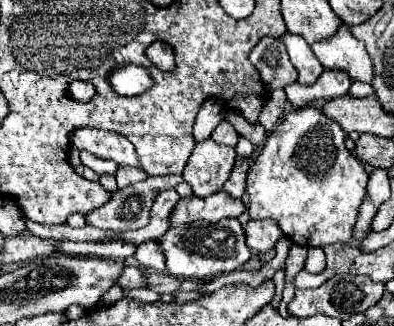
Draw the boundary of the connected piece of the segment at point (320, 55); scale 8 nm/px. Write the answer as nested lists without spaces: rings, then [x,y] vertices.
[[[342,24],[336,36],[332,36],[330,40],[312,44],[312,50],[324,68],[342,70],[350,76],[352,82],[372,82],[372,58],[368,56],[364,42],[356,40],[346,24]]]

